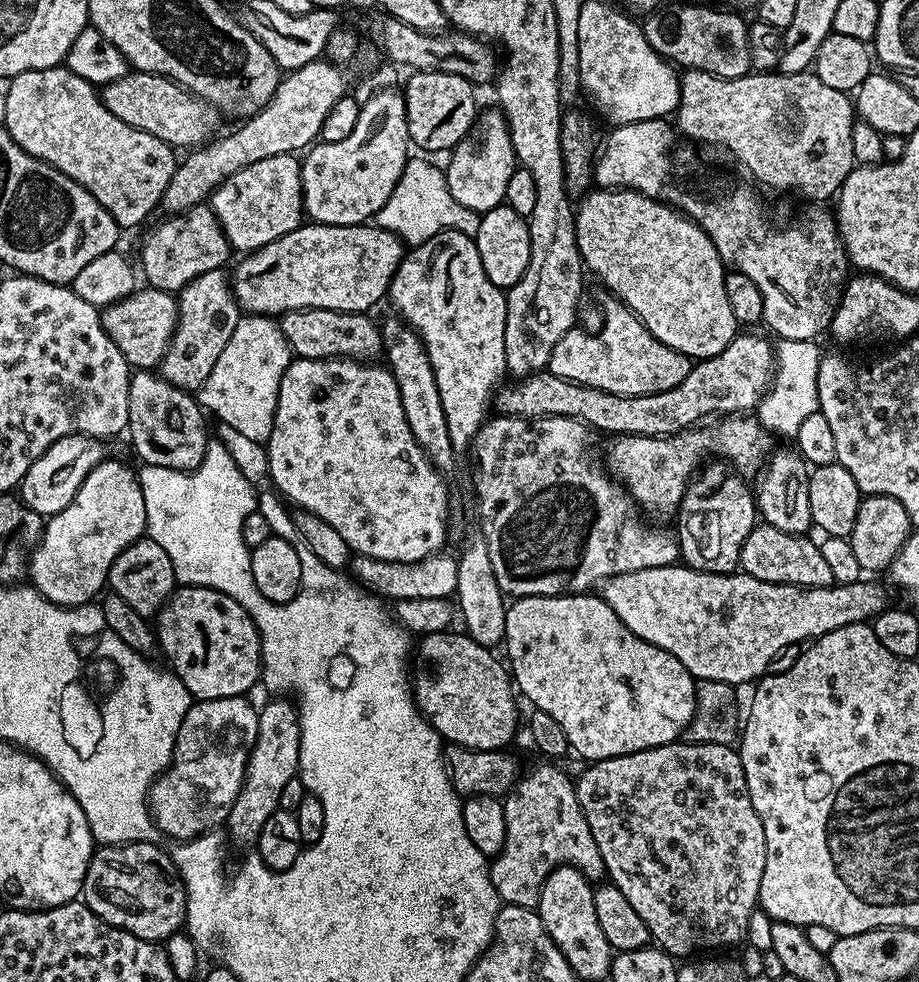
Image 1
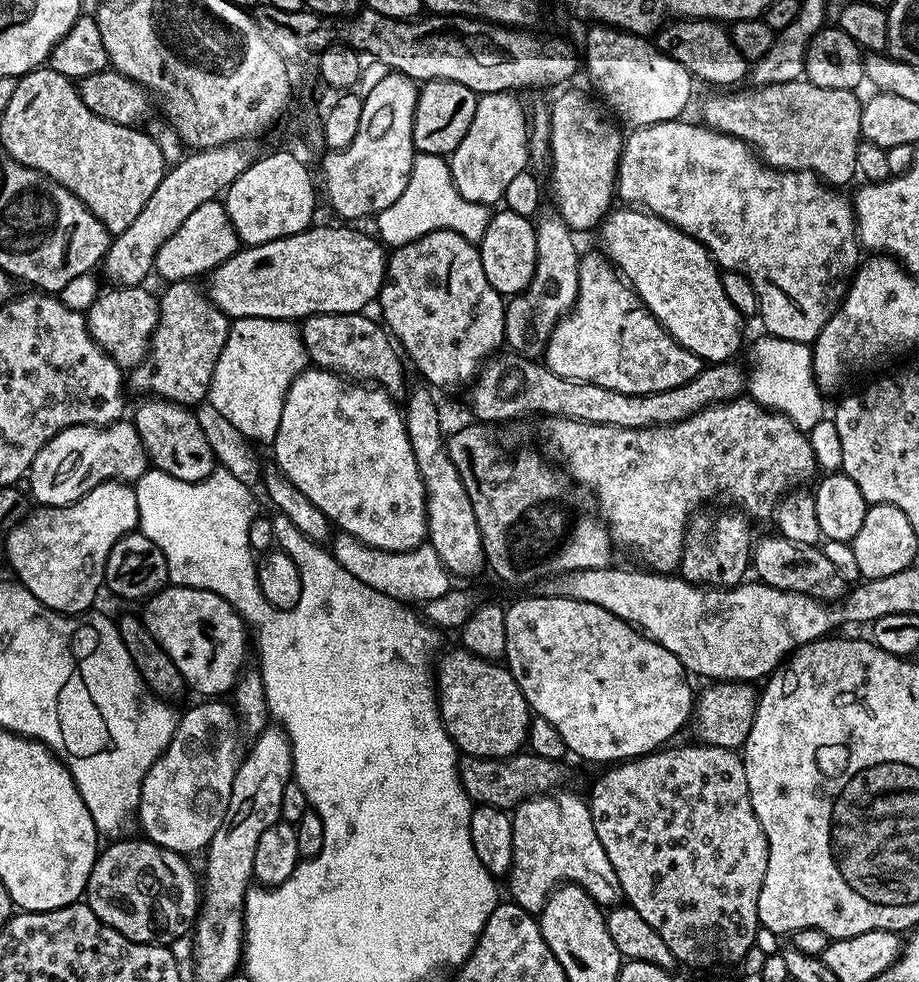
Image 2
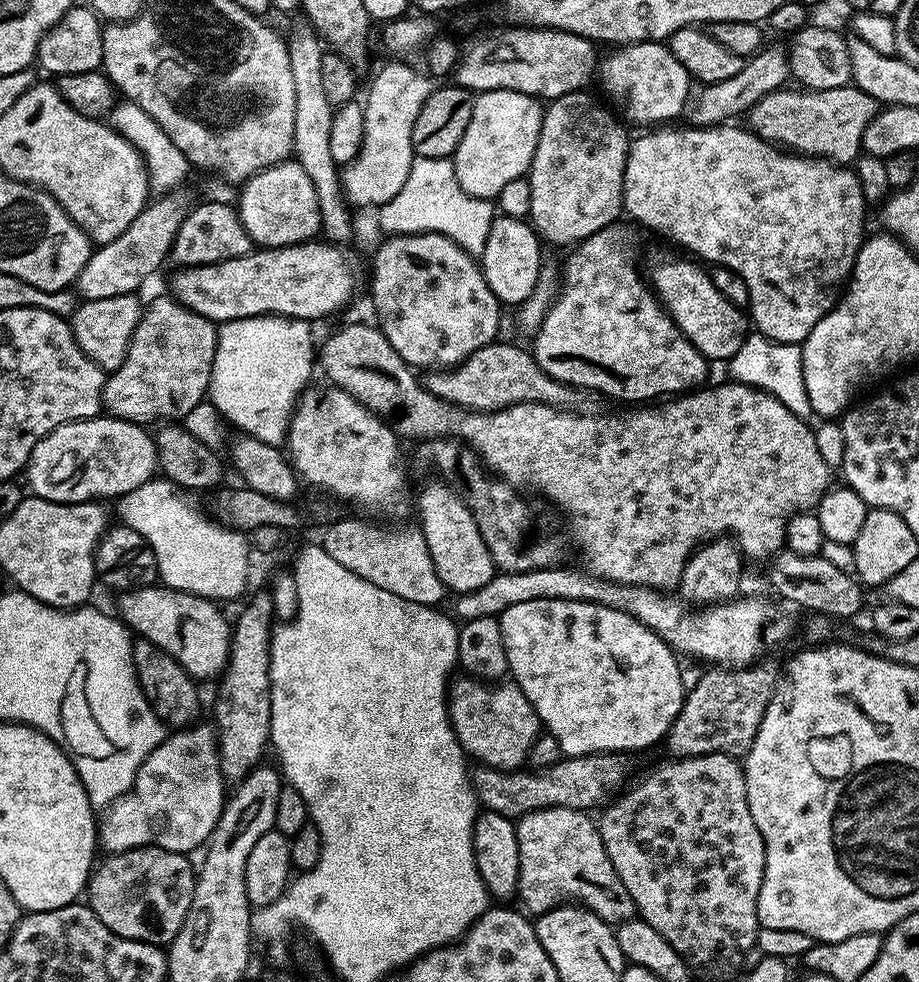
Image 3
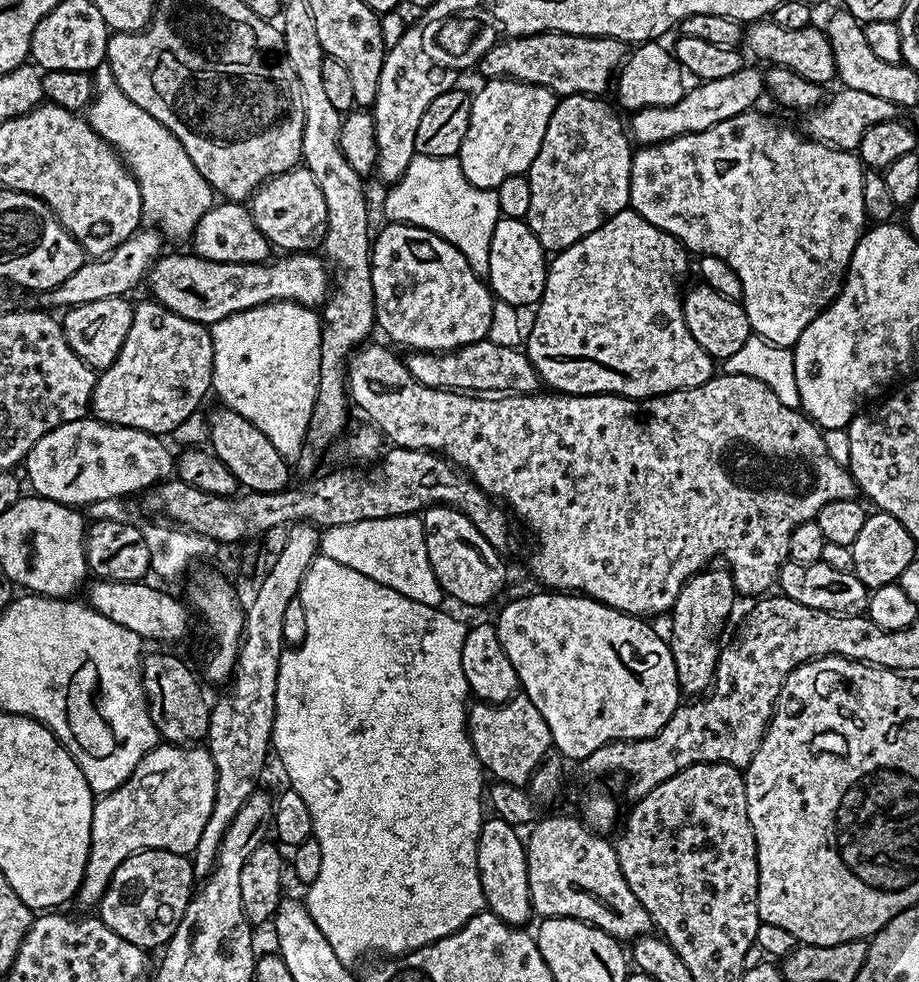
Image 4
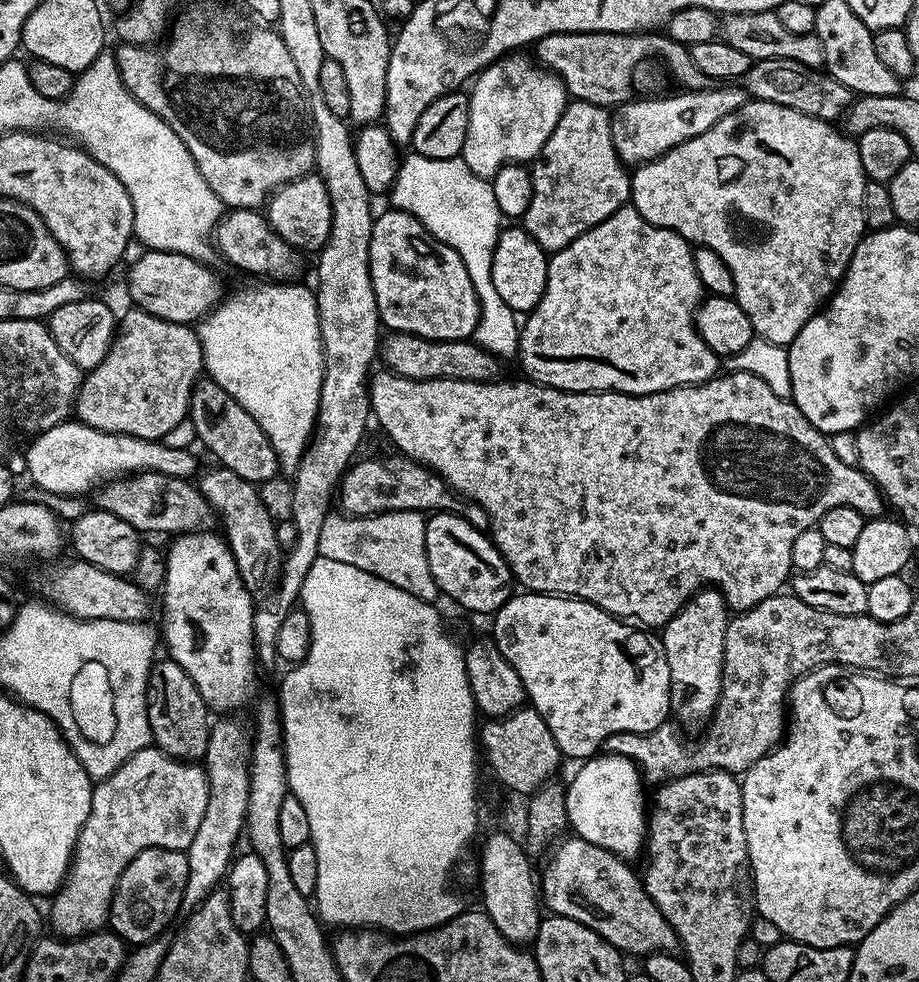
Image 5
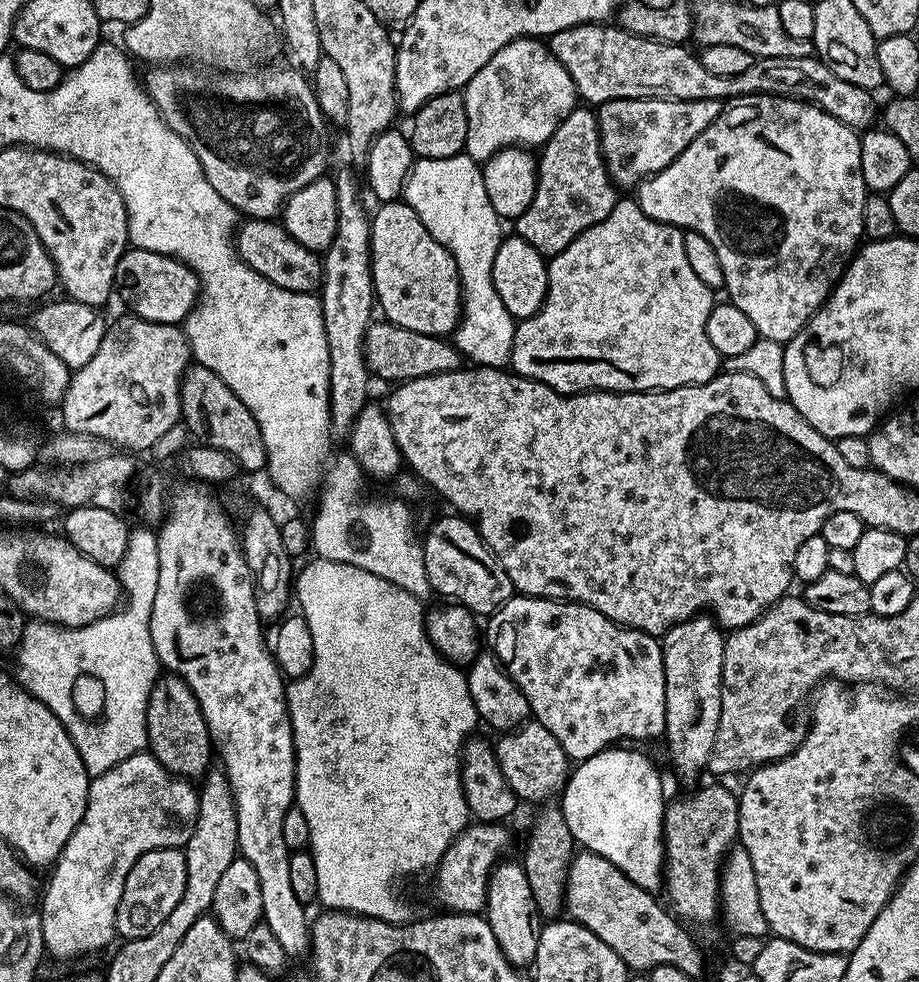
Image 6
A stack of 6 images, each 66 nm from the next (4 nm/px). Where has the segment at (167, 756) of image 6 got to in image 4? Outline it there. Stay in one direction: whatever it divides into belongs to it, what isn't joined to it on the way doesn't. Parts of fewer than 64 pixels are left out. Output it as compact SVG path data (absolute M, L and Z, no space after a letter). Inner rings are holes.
M152 652L143 657L142 675L144 677L144 699L148 702L150 722L154 722L157 737L170 744L187 744L200 742L208 735L209 701L204 701L204 692L192 673L192 668L180 656L172 652Z

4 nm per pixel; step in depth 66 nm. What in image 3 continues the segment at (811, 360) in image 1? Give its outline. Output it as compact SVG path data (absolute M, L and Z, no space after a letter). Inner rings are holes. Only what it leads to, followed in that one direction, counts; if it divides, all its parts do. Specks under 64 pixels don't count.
M759 334L745 335L742 346L738 346L738 354L727 361L726 368L733 381L737 384L749 384L752 388L760 388L768 392L786 410L790 410L795 416L808 418L813 415L810 398L806 396L806 382L802 378L802 354L801 345L783 344L777 340L770 340L767 336Z

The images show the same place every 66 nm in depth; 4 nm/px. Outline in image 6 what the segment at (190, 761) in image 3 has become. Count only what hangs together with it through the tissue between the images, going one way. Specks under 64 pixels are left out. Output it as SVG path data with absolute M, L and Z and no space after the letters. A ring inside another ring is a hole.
M148 750L135 752L130 758L118 762L118 766L103 772L101 776L91 777L88 786L88 805L82 814L82 822L78 822L74 834L70 834L70 838L66 842L66 846L61 850L56 863L51 865L50 873L52 872L52 877L48 880L48 889L44 892L44 901L38 905L40 921L42 922L42 934L44 935L44 946L51 955L53 952L56 956L84 956L87 952L96 952L99 948L106 947L111 940L114 940L116 936L116 907L122 898L122 886L126 886L126 874L130 874L134 862L138 862L138 858L142 858L142 854L146 854L150 850L158 850L159 848L183 849L190 838L190 834L194 834L200 798L197 789L195 787L191 788L188 784L191 783L187 779L173 776L172 773L167 772L152 757L151 751Z

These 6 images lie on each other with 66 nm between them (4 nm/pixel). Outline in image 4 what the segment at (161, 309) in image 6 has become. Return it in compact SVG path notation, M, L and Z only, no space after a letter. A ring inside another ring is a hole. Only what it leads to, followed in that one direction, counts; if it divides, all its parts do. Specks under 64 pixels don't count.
M180 252L161 255L148 272L146 288L148 284L151 299L174 310L174 314L205 326L276 300L292 300L315 309L323 305L330 291L329 269L316 252L293 252L280 258L284 260L272 258L263 264L214 262L195 254L187 255Z

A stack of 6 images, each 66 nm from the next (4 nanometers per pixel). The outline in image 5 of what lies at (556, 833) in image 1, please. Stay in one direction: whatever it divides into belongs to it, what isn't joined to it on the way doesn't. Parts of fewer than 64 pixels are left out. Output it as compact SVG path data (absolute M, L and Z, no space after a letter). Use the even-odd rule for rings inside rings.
M575 834L569 835L569 840L563 840L551 849L544 877L541 875L538 880L543 907L551 915L582 922L582 926L597 932L621 954L629 952L643 958L654 952L677 951L678 941L670 922L662 918L658 906L654 906L648 897L637 869L635 872L629 861L620 859L610 850L591 845Z

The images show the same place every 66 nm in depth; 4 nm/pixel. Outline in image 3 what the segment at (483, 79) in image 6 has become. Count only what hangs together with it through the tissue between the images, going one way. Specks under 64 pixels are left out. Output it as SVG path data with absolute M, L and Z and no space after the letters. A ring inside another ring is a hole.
M490 90L474 99L474 114L450 159L458 186L474 198L495 201L509 182L527 177L542 130L545 105L518 90Z

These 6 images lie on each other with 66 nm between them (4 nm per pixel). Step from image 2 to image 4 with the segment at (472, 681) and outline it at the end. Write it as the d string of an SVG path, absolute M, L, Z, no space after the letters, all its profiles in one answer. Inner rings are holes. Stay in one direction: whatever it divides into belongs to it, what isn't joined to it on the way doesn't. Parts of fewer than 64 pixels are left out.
M523 694L513 696L505 704L473 703L468 709L468 737L489 777L521 786L527 785L544 755L554 748L546 718L538 714L538 706Z

